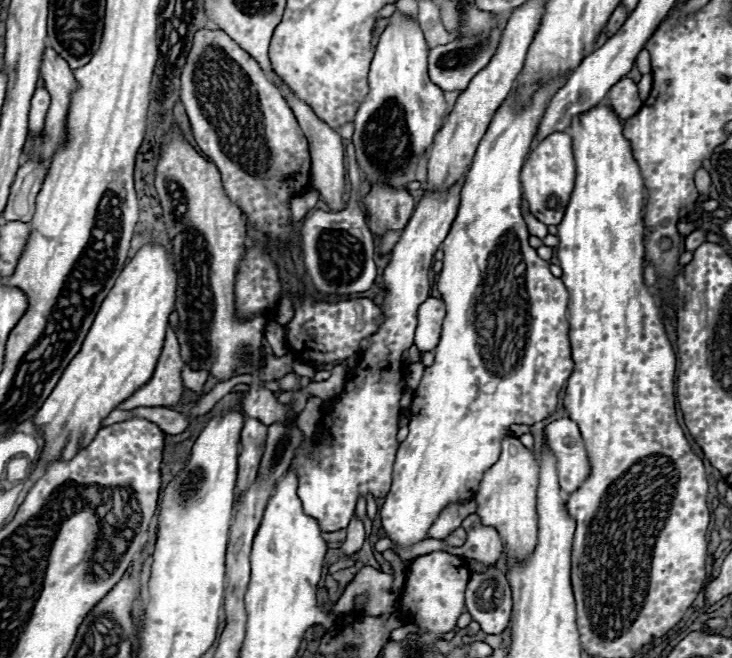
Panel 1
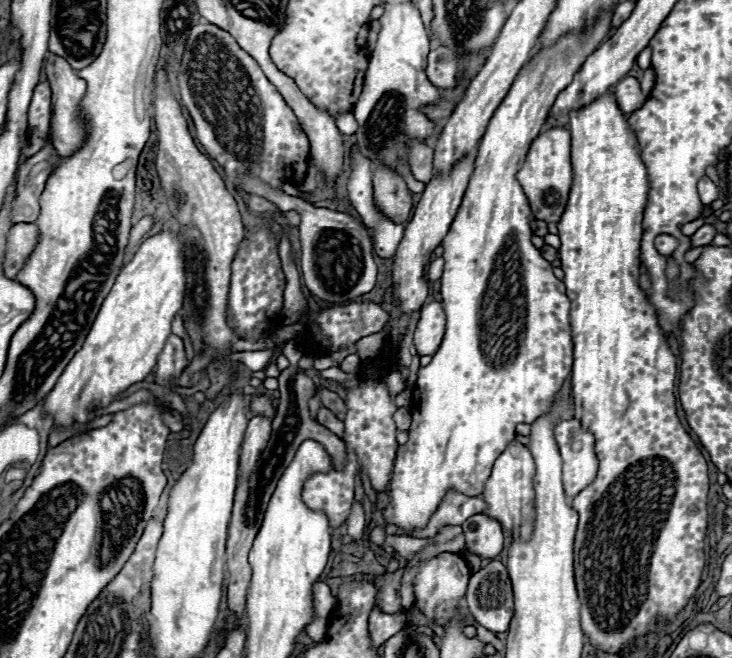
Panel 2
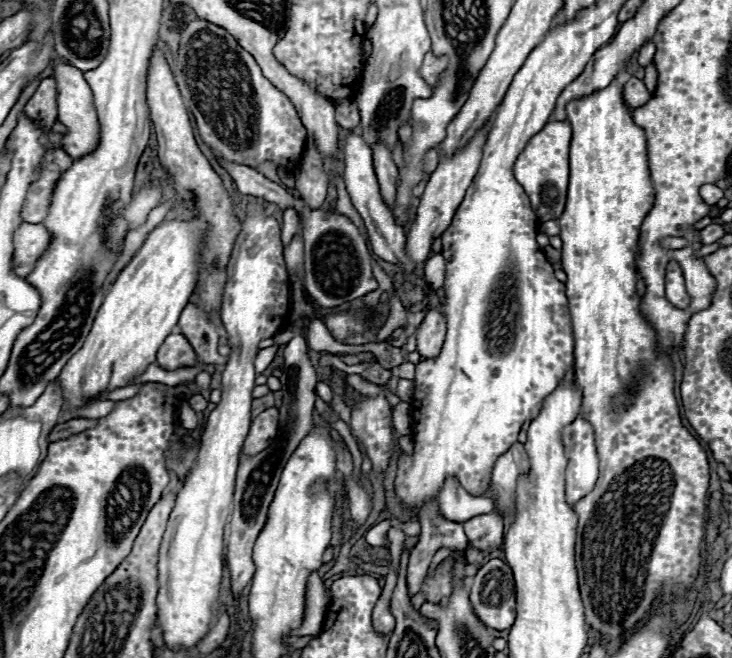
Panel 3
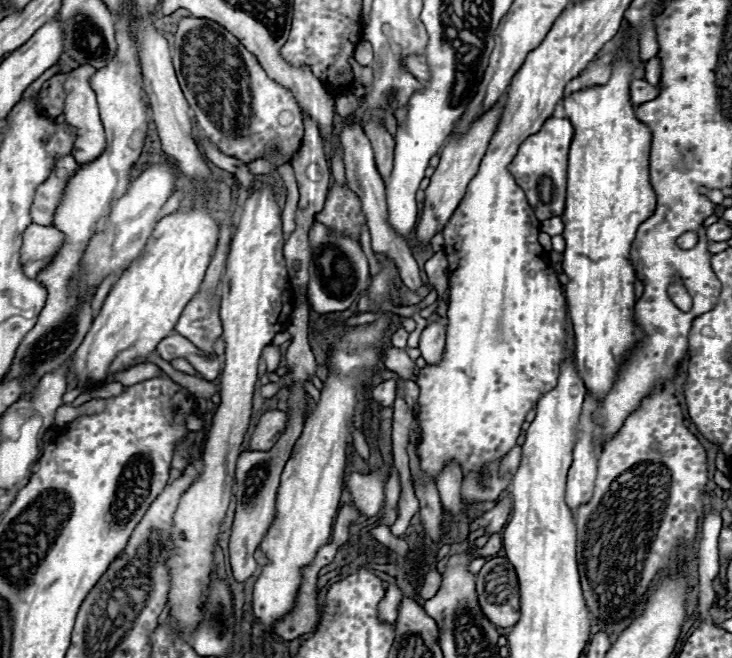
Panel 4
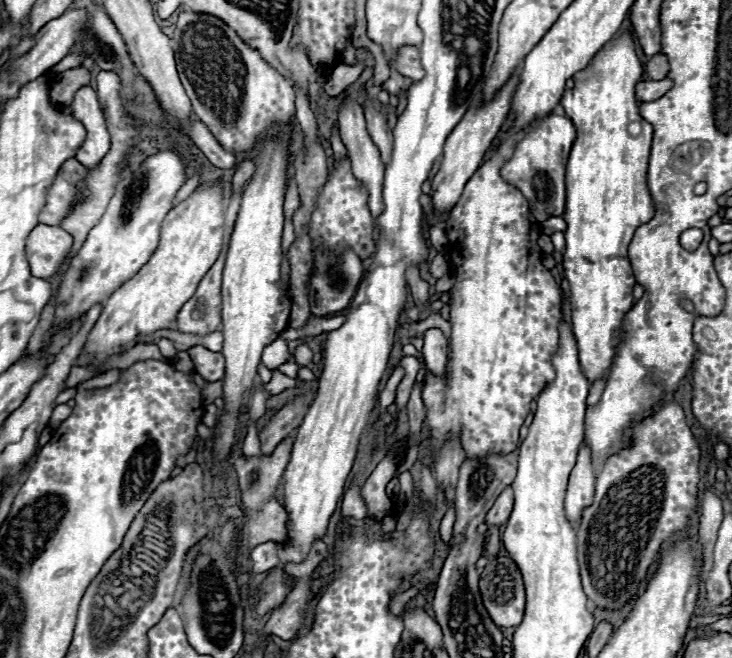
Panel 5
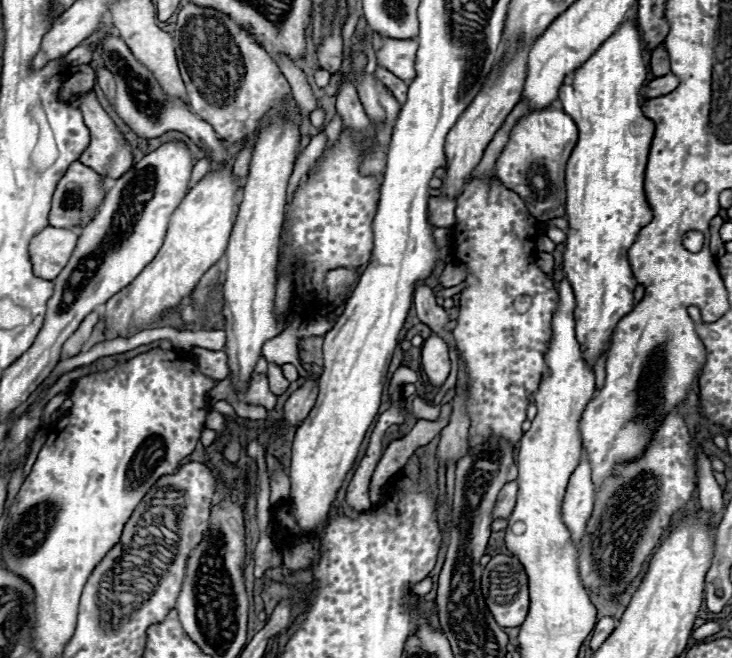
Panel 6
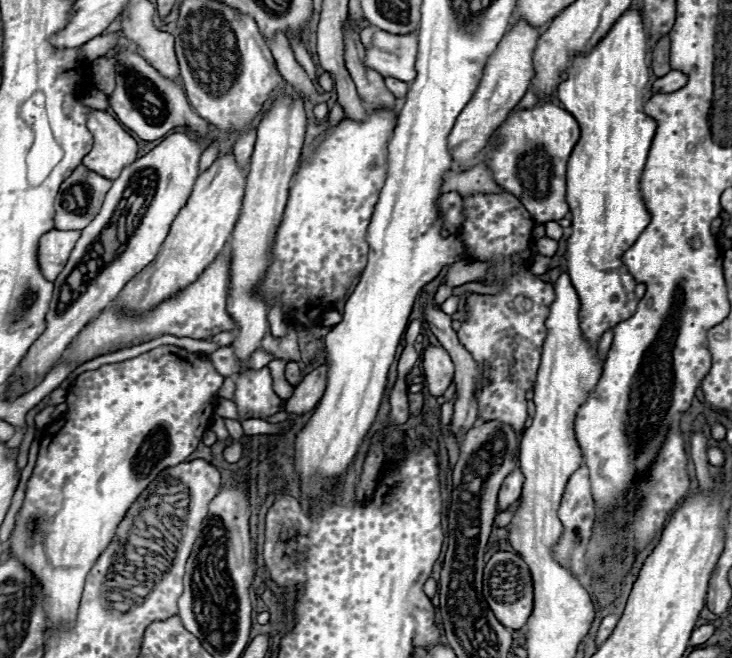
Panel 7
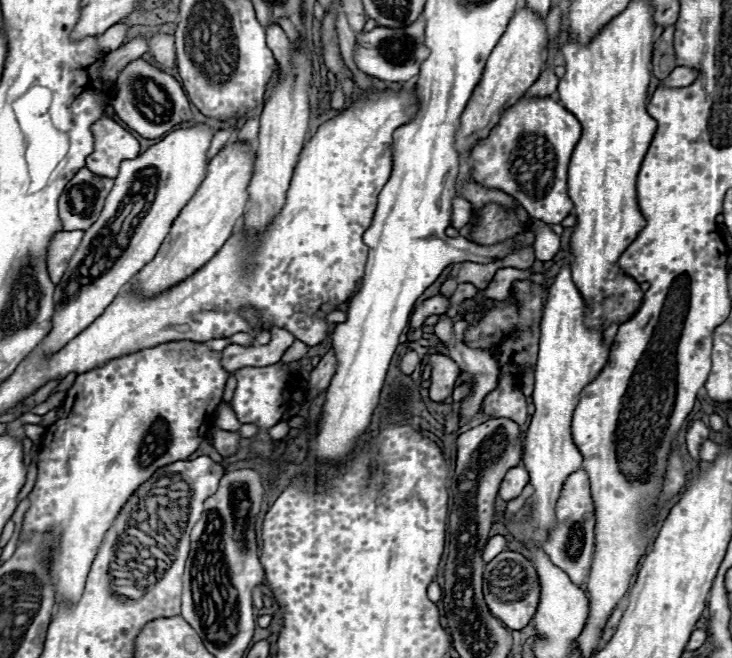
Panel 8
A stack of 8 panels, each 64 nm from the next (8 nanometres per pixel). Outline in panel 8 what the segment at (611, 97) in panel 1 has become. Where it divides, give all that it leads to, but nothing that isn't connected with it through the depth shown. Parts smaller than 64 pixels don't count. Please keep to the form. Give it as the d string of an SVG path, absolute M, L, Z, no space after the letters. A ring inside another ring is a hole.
M678 66L664 80L660 80L660 86L666 86L666 88L684 88L684 86L690 86L694 80L696 80L696 72L694 70Z

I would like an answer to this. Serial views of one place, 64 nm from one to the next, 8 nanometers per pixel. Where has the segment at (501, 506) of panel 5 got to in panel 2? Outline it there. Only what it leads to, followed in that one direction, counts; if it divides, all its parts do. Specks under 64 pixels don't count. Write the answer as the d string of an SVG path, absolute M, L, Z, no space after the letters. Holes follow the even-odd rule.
M476 514L470 516L464 524L464 534L466 534L466 546L460 554L476 554L480 558L496 558L502 552L504 536L500 530L500 524Z

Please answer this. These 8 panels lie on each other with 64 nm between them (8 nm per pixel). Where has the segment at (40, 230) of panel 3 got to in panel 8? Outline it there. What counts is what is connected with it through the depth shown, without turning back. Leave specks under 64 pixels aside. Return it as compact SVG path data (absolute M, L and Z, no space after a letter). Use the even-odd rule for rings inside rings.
M72 230L72 232L56 232L48 244L48 252L46 252L46 268L48 268L48 276L54 284L60 282L68 260L72 258L72 254L76 252L76 248L80 246L84 232L82 230Z

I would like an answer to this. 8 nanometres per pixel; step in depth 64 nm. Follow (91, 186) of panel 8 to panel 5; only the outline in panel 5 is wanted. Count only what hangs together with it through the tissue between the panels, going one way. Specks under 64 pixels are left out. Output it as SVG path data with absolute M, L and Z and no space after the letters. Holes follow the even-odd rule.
M70 158L60 166L54 182L46 192L46 204L38 214L40 224L58 226L62 222L70 206L82 196L78 184L86 178L86 172L88 170L76 158Z

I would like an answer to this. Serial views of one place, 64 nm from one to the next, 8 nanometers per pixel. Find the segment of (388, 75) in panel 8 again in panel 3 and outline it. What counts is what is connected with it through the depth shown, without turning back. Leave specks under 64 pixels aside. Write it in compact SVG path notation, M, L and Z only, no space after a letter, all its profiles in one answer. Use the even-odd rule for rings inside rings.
M426 54L424 64L420 68L422 78L430 84L436 86L440 82L440 74L444 72L444 68L448 68L448 56L434 56L434 54Z

